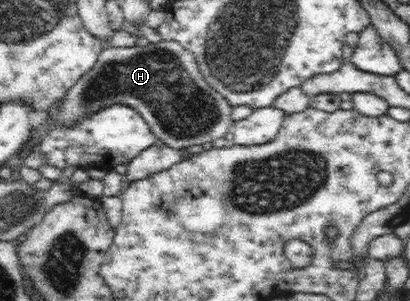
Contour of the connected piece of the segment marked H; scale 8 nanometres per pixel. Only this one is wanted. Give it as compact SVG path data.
M161 40L153 45L116 47L106 45L99 54L98 61L91 67L79 81L71 86L58 104L51 107L51 111L44 114L49 126L47 130L55 127L63 128L64 125L79 124L87 116L98 112L100 108L111 107L111 104L123 104L136 109L147 122L153 135L165 147L175 150L183 150L194 145L203 147L212 146L214 141L224 138L227 132L231 131L235 121L231 118L232 105L227 103L221 93L217 93L207 83L195 56L180 45L179 42L165 42Z

